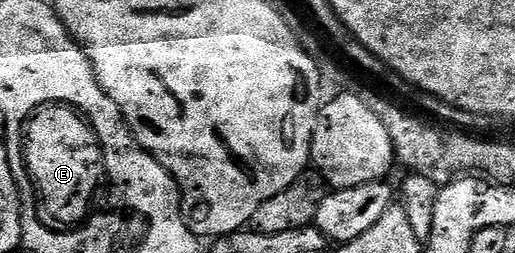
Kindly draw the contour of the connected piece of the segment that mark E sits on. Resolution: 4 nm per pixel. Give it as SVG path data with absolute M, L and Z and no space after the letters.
M44 103L39 106L29 116L26 122L26 132L24 135L24 158L26 159L26 167L28 168L28 176L32 178L33 185L36 186L36 191L39 200L42 202L43 212L49 213L56 221L61 221L61 226L64 227L76 227L81 224L89 216L90 211L88 211L88 204L92 201L92 196L96 193L96 188L100 185L100 177L102 181L102 174L105 172L104 168L104 151L100 147L100 141L96 138L96 130L92 128L91 124L83 116L79 117L81 114L77 112L73 106L67 103Z

